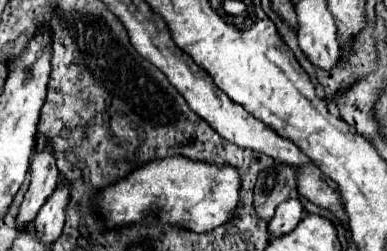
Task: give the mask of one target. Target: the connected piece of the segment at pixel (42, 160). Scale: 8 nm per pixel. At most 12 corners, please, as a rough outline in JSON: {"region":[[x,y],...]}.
{"region":[[41,148],[31,158],[31,184],[17,214],[27,230],[57,188],[55,156]]}

